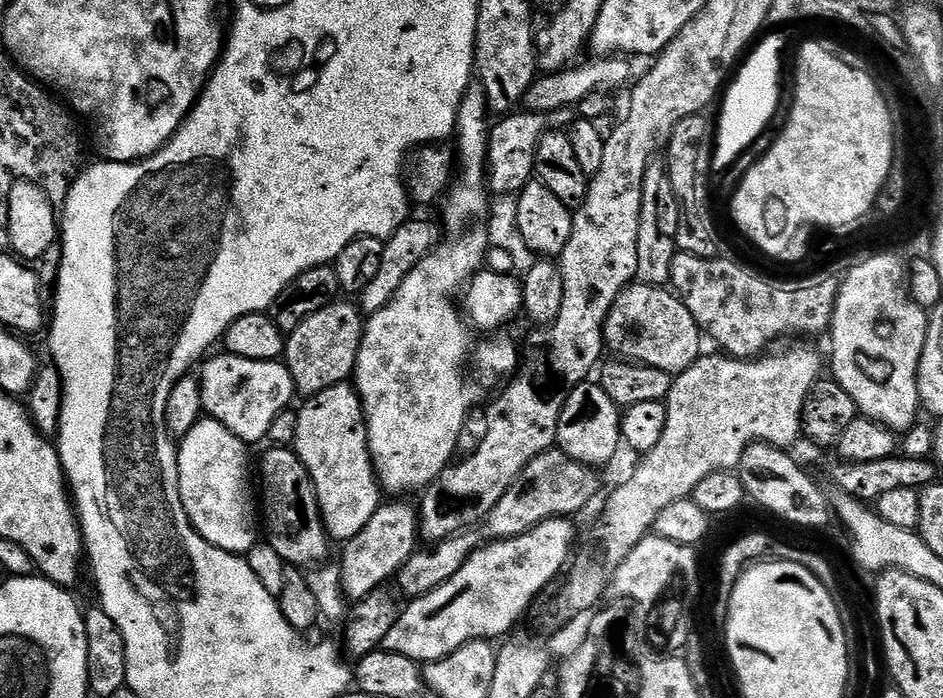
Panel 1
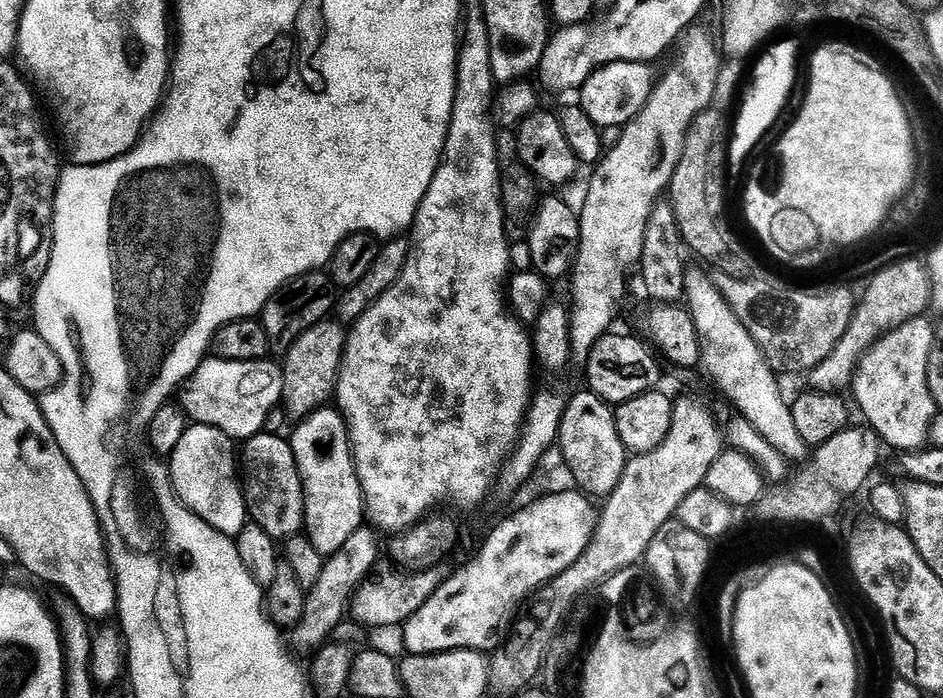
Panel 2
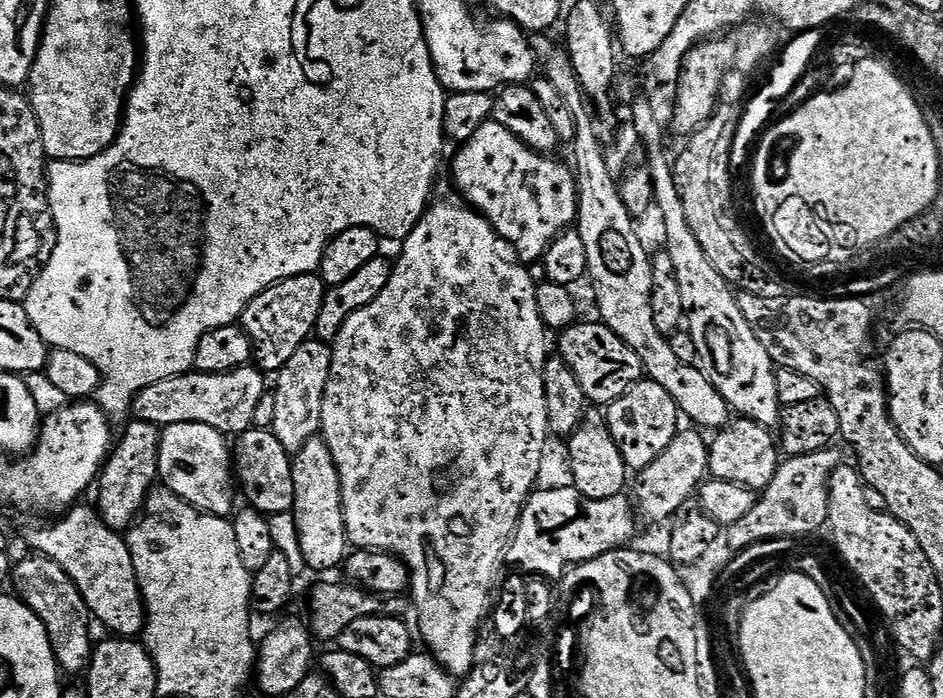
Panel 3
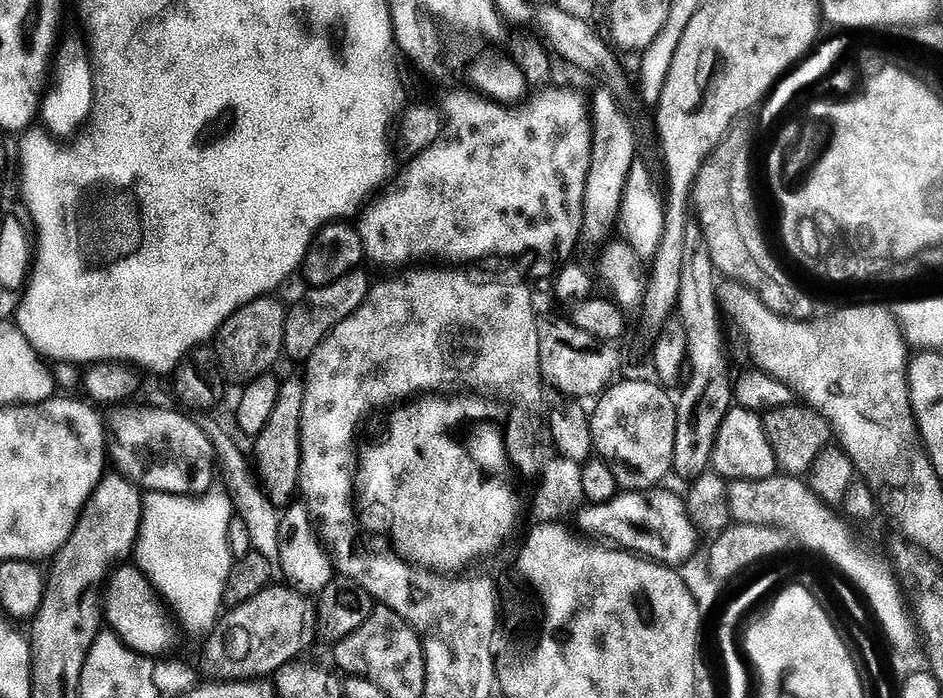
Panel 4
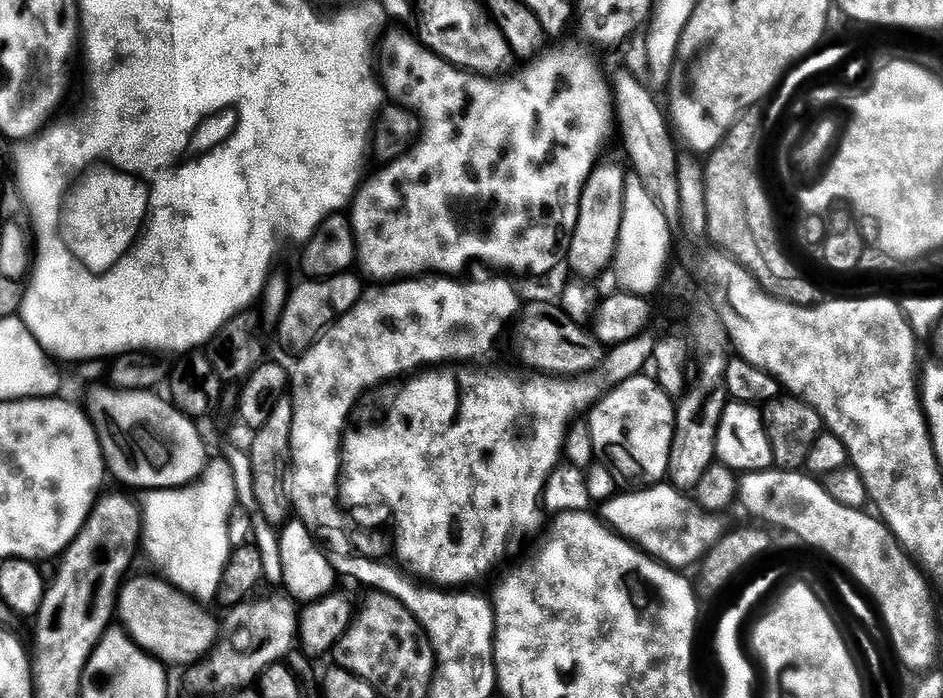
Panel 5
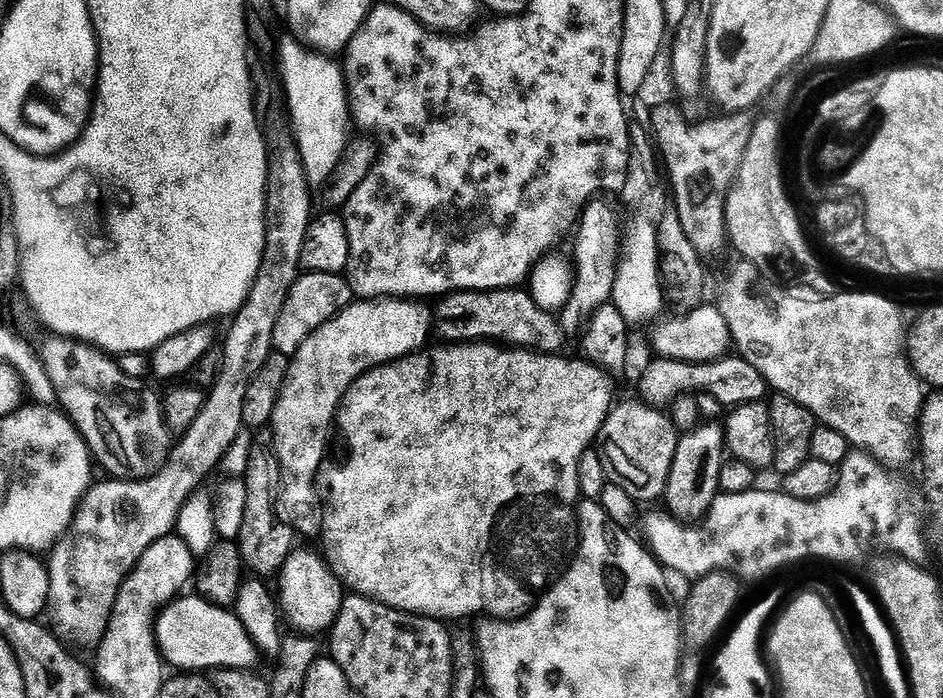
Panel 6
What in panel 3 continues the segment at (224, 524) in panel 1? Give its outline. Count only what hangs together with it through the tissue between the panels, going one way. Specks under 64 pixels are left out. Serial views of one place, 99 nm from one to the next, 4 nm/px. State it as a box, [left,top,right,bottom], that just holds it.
[158,424,234,517]

